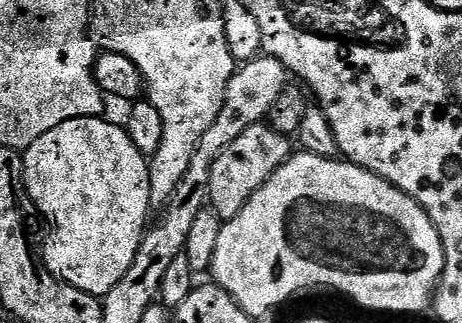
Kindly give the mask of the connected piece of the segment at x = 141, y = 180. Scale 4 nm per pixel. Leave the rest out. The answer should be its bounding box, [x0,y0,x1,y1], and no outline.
[21,115,153,299]

